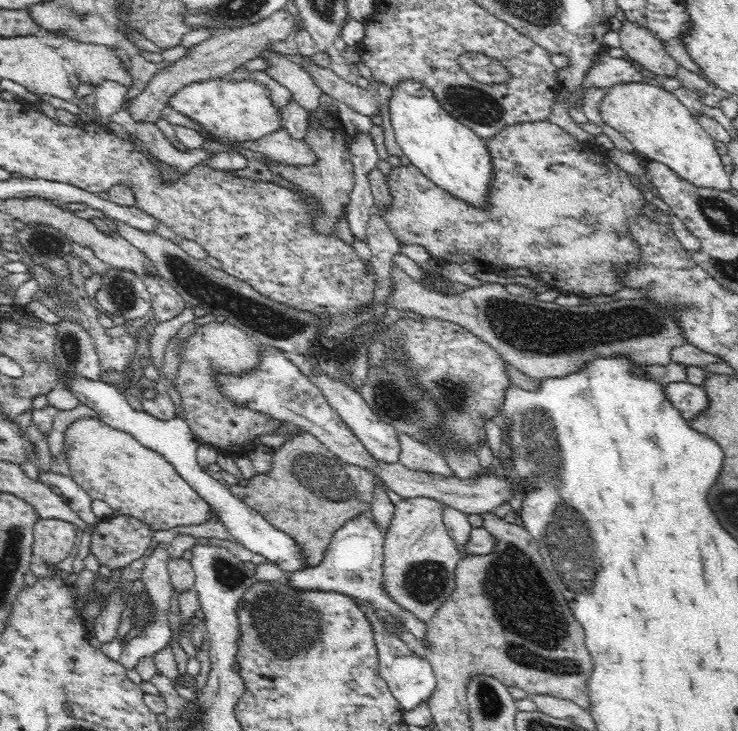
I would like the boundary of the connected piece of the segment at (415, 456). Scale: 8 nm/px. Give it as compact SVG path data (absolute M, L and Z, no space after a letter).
M398 433L400 443L399 462L406 468L418 472L438 474L441 476L453 476L448 462L434 448L426 445L407 434Z

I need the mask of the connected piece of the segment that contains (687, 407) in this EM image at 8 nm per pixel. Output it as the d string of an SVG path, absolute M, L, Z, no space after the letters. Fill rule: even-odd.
M670 382L663 384L665 396L682 413L685 419L693 418L706 408L706 395L702 387L690 382Z

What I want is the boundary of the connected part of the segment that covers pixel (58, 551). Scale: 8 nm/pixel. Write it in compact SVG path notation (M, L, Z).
M38 518L32 528L32 554L49 565L56 565L70 556L78 544L80 527L52 518Z

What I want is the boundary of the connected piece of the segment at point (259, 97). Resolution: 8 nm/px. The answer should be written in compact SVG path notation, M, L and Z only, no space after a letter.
M216 77L188 84L169 98L167 106L194 120L200 130L206 130L212 137L224 138L234 145L236 142L256 141L283 129L281 110L284 108L274 107L266 85L250 79Z

